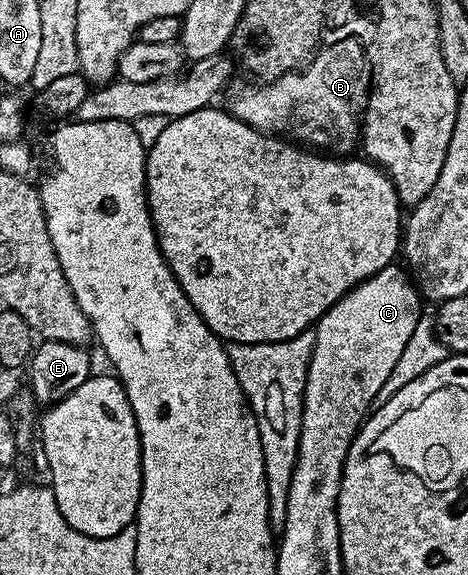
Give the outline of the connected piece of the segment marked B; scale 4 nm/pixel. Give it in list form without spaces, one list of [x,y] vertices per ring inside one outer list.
[[[349,38],[322,46],[300,69],[279,76],[273,82],[262,82],[255,86],[257,87],[241,83],[238,87],[230,86],[227,91],[229,114],[251,125],[251,129],[262,131],[264,135],[287,139],[305,149],[328,153],[333,157],[349,157],[358,150],[359,140],[362,138],[363,112],[371,88],[371,68],[359,39]]]

